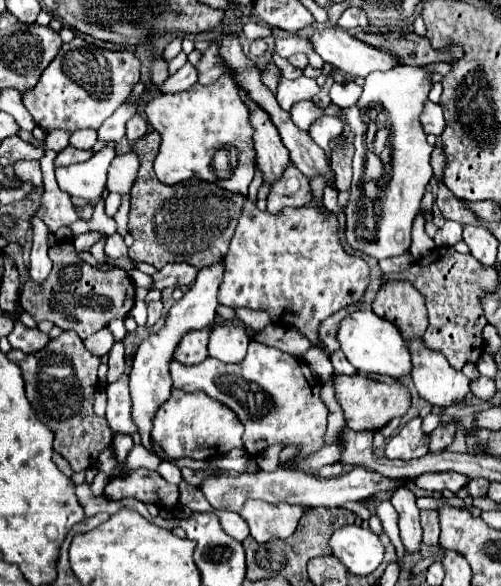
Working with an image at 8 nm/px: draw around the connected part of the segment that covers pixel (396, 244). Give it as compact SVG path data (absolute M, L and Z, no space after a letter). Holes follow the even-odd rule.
M397 65L389 71L375 71L365 77L363 85L363 95L361 99L347 109L341 109L337 105L331 105L325 109L325 113L343 117L347 125L351 125L351 131L355 133L355 155L353 155L353 185L351 185L351 199L345 207L347 215L347 231L345 231L345 241L375 259L385 259L393 255L403 255L409 245L411 245L411 225L415 215L419 213L421 197L425 193L425 185L431 181L431 151L433 147L427 143L427 135L423 133L419 115L423 113L423 105L427 103L429 91L433 87L433 73L429 73L423 65ZM379 129L387 129L387 145L389 145L389 157L385 157L387 171L383 179L377 181L377 185L383 191L379 209L381 209L381 219L377 219L373 237L363 239L357 235L357 215L363 209L359 205L361 199L365 199L365 189L363 189L363 175L365 175L365 153L373 149L373 139Z

